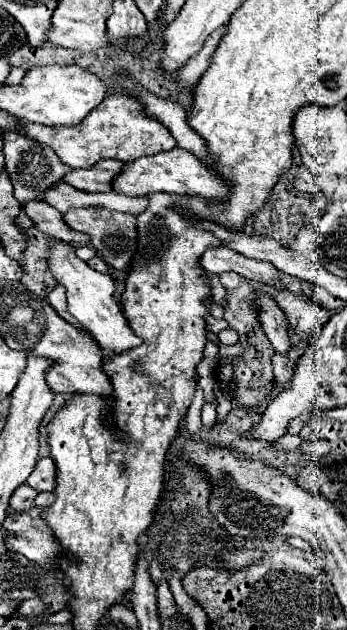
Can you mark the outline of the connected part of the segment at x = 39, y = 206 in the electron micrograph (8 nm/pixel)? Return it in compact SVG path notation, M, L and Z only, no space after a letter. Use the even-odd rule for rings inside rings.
M28 201L28 205L22 205L22 211L34 221L34 227L46 235L58 237L66 243L74 243L74 245L88 245L88 237L84 237L82 233L72 231L64 221L62 221L62 213L56 211L52 205L44 203L44 201Z

